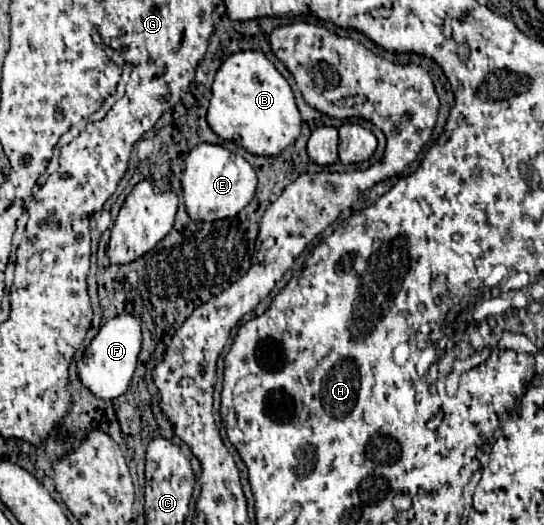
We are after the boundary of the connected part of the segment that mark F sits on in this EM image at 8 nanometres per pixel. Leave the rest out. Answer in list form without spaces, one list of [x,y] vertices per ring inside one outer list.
[[[118,315],[114,319],[108,319],[100,327],[96,337],[88,345],[88,349],[84,351],[82,363],[78,363],[78,377],[82,379],[82,385],[86,389],[90,389],[90,393],[98,399],[112,401],[112,399],[120,397],[130,385],[130,379],[132,379],[136,363],[138,363],[140,347],[142,347],[142,329],[140,329],[140,321],[136,317]]]

